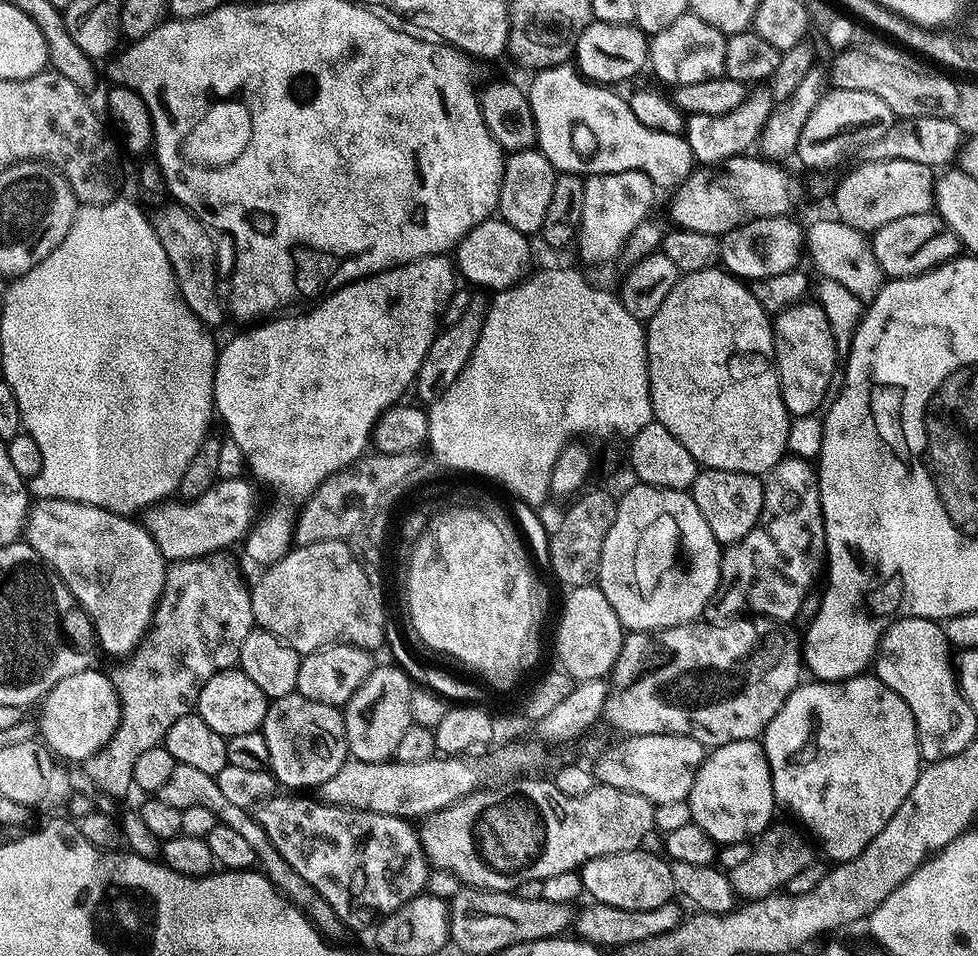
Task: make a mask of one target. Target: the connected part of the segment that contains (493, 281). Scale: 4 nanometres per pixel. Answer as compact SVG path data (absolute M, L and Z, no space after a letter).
M489 218L478 226L474 227L464 236L463 240L457 244L454 252L454 262L459 275L478 285L490 288L492 292L504 291L515 288L517 284L523 283L529 277L532 268L532 250L528 242L529 237L499 218Z

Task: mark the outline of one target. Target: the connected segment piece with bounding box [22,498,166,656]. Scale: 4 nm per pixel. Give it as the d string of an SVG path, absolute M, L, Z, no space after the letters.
M40 498L28 508L22 524L23 539L67 583L92 620L99 647L117 656L131 653L147 631L166 571L165 558L148 529L132 520L82 502Z

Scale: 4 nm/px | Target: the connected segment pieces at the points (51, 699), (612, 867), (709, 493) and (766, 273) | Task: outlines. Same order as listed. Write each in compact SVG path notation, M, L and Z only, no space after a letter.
M96 671L79 672L78 674L70 674L70 678L62 678L62 682L54 684L39 701L39 739L46 745L48 751L59 759L61 756L64 760L77 760L77 762L87 760L108 743L108 739L116 732L116 727L120 723L120 700L116 697L116 688L113 687L111 679L105 673L103 676L102 673Z
M644 851L619 852L613 856L599 856L587 860L584 867L579 869L585 893L595 903L618 906L631 912L658 910L658 906L673 903L677 891L671 863L663 855L655 856L652 852Z
M706 468L697 471L690 494L706 518L706 526L722 546L736 544L750 532L760 520L762 502L764 501L764 480L760 476L742 474L734 470L714 470Z
M763 216L725 232L720 242L723 267L733 276L751 282L786 274L797 267L802 256L802 228L788 216Z

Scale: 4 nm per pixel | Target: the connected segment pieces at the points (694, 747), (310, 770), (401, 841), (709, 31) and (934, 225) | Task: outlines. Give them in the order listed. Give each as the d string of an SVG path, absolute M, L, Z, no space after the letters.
M675 734L628 736L625 744L612 744L594 763L594 775L600 784L651 800L653 805L687 800L694 778L704 761L706 749L694 738Z
M299 694L272 700L262 731L270 746L270 772L288 790L324 784L350 759L344 713L335 704L314 702Z
M284 794L281 800L269 798L255 809L254 817L260 824L262 830L269 836L270 842L277 848L279 854L290 864L292 869L301 876L302 879L316 892L316 895L325 900L332 908L334 914L340 920L341 925L352 928L360 928L367 922L367 912L380 911L380 914L387 914L400 908L406 902L410 902L427 887L430 879L430 865L427 856L424 855L424 848L420 845L420 838L417 831L411 828L409 821L402 816L387 816L378 812L364 812L361 808L338 808L334 804L326 804L319 799L302 800L293 799L290 794Z
M689 10L682 18L670 22L666 30L655 33L650 40L650 68L656 71L660 80L671 86L689 84L690 82L706 82L724 75L726 62L726 37L710 22L698 18Z
M935 211L910 214L906 218L894 218L894 222L886 222L886 226L871 233L870 243L881 270L888 278L920 276L923 272L939 268L949 260L955 260L962 252L960 237L954 234L954 230L945 222L943 215Z

